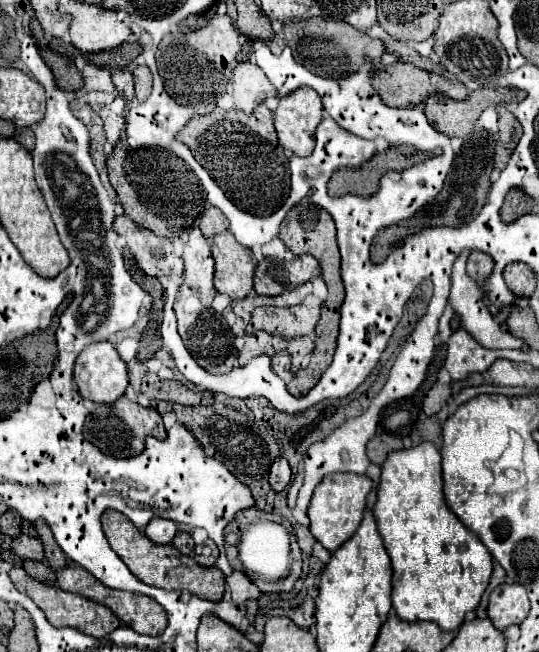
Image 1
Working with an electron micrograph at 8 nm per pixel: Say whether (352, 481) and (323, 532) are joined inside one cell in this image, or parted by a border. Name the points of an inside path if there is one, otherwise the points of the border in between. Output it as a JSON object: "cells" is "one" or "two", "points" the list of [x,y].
{"cells":"one","points":[[339,513],[319,519]]}

